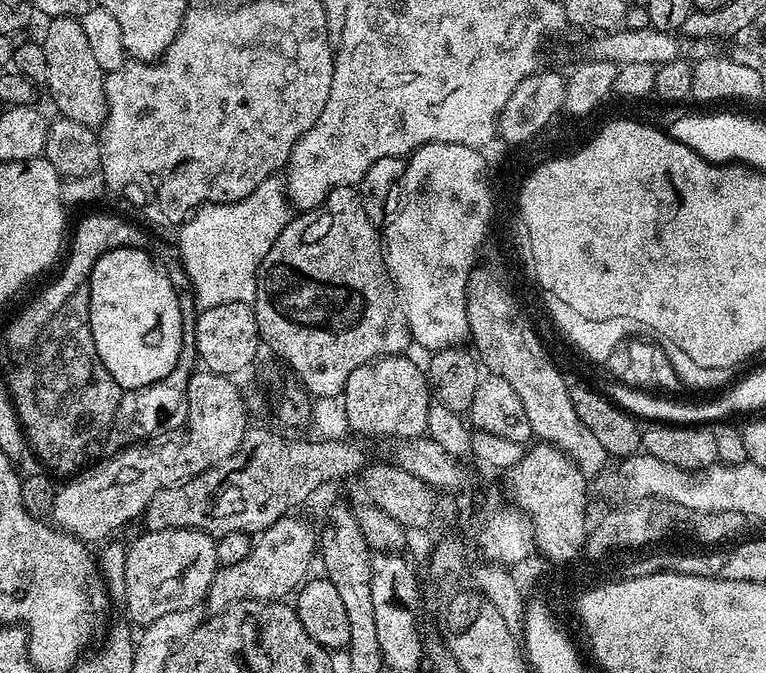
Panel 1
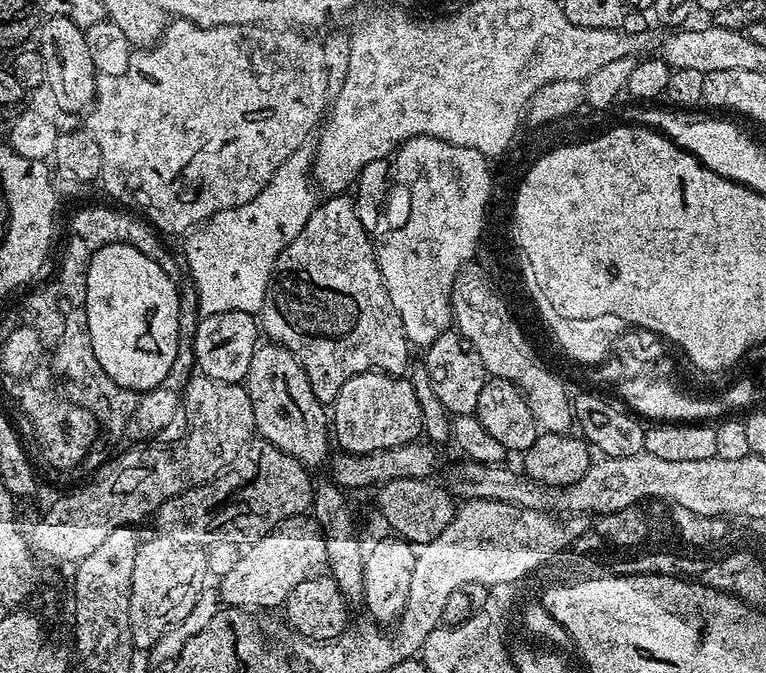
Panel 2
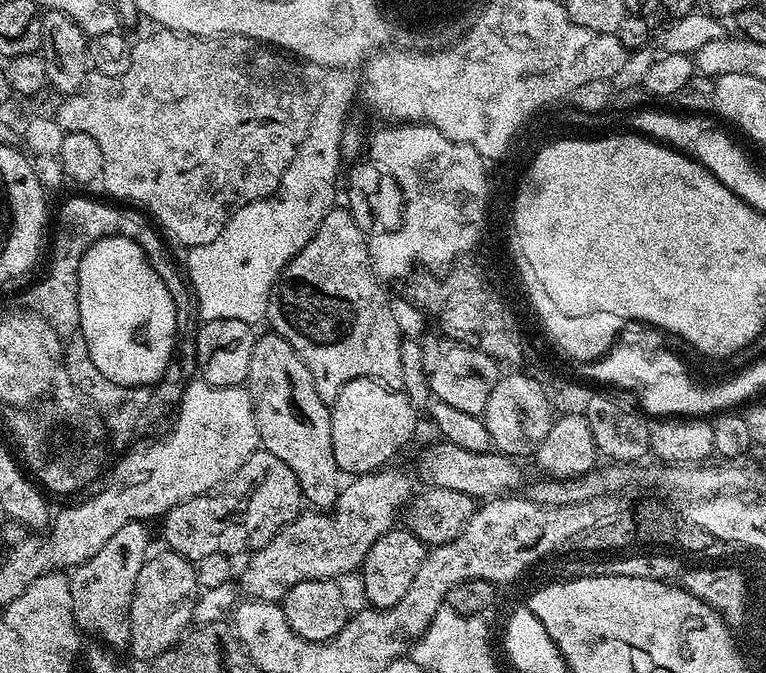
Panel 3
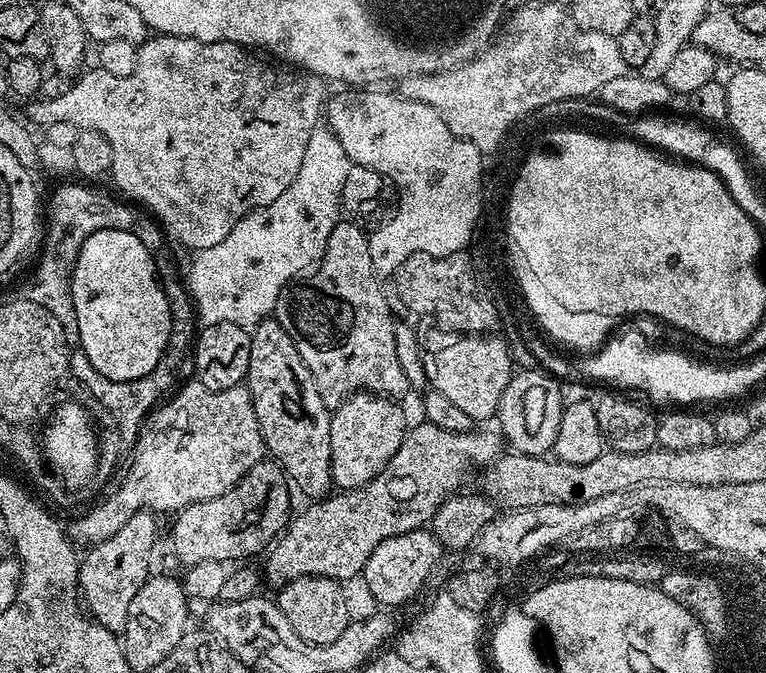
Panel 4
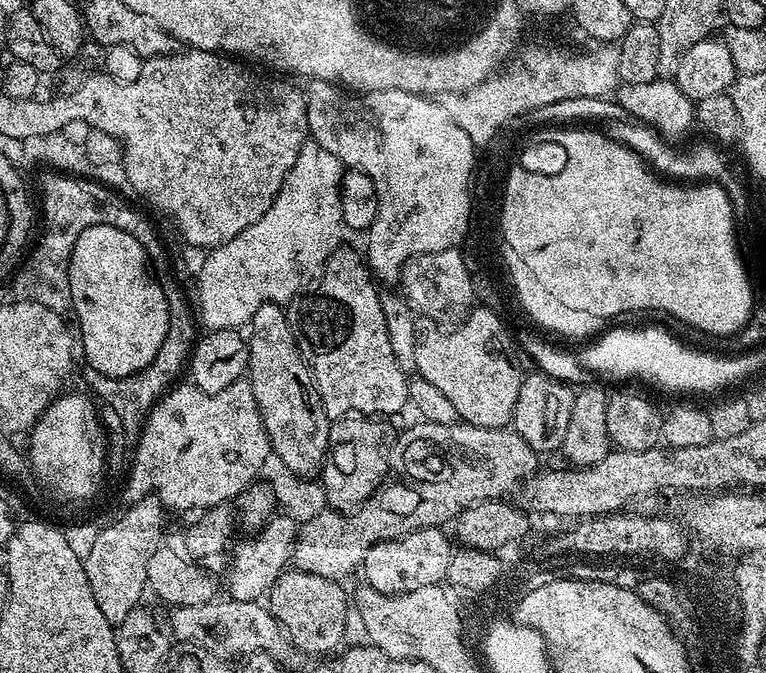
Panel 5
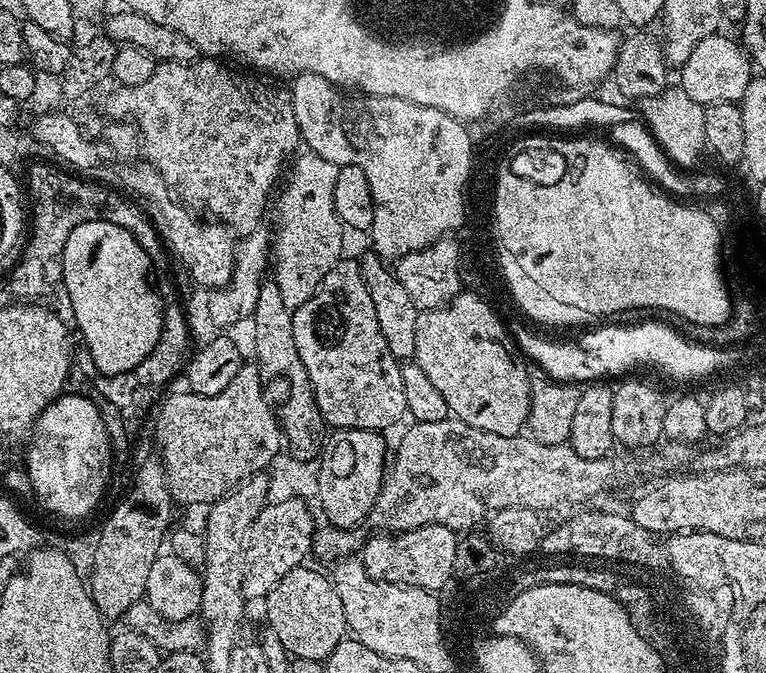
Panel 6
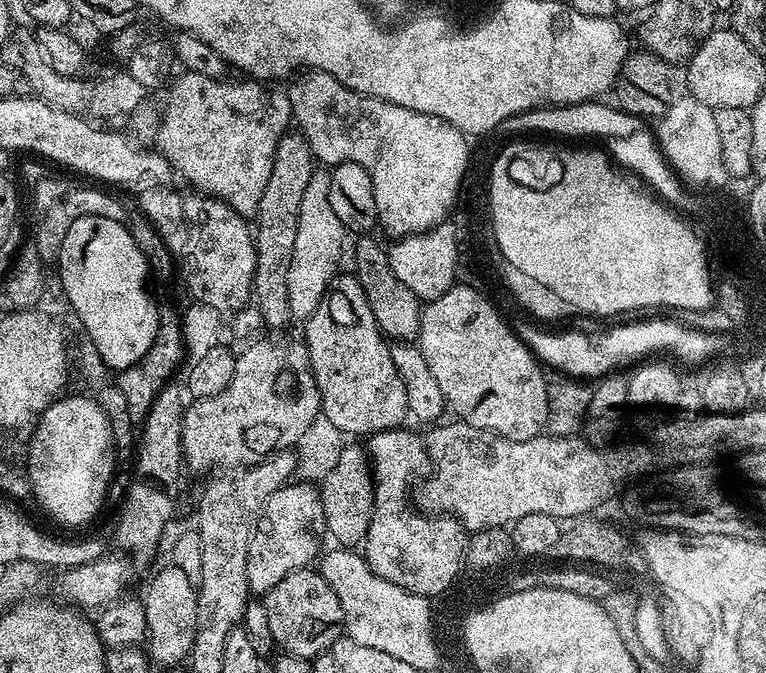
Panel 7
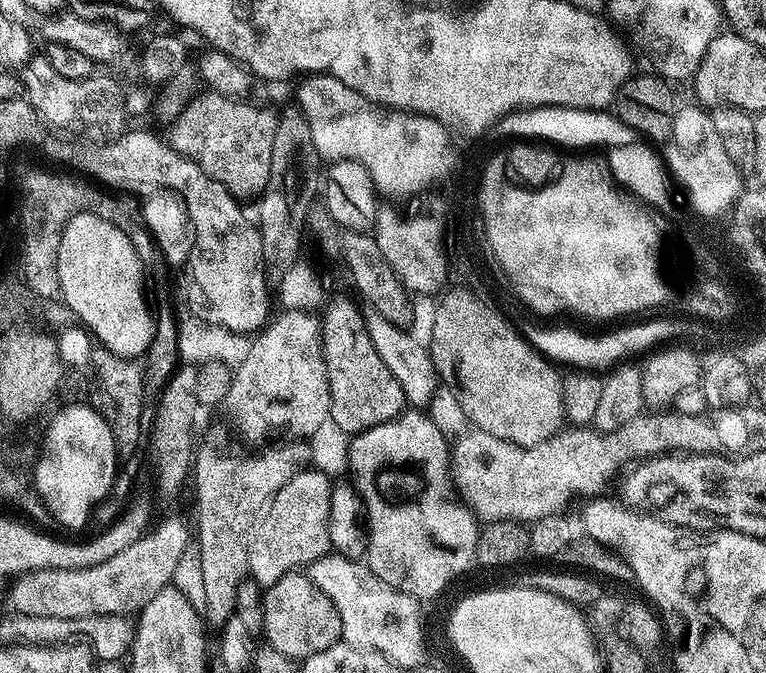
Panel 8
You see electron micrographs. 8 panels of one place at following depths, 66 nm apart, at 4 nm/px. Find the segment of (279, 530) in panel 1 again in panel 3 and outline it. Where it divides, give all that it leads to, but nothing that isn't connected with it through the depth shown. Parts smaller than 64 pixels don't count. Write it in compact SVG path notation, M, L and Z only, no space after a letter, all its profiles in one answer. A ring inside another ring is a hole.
M396 466L349 479L352 481L341 487L338 502L329 511L301 511L270 543L247 557L248 565L238 579L239 591L254 600L280 602L290 586L298 586L298 582L336 580L355 568L357 571L370 546L379 536L393 531L396 515L401 515L413 499L413 477L392 467Z

